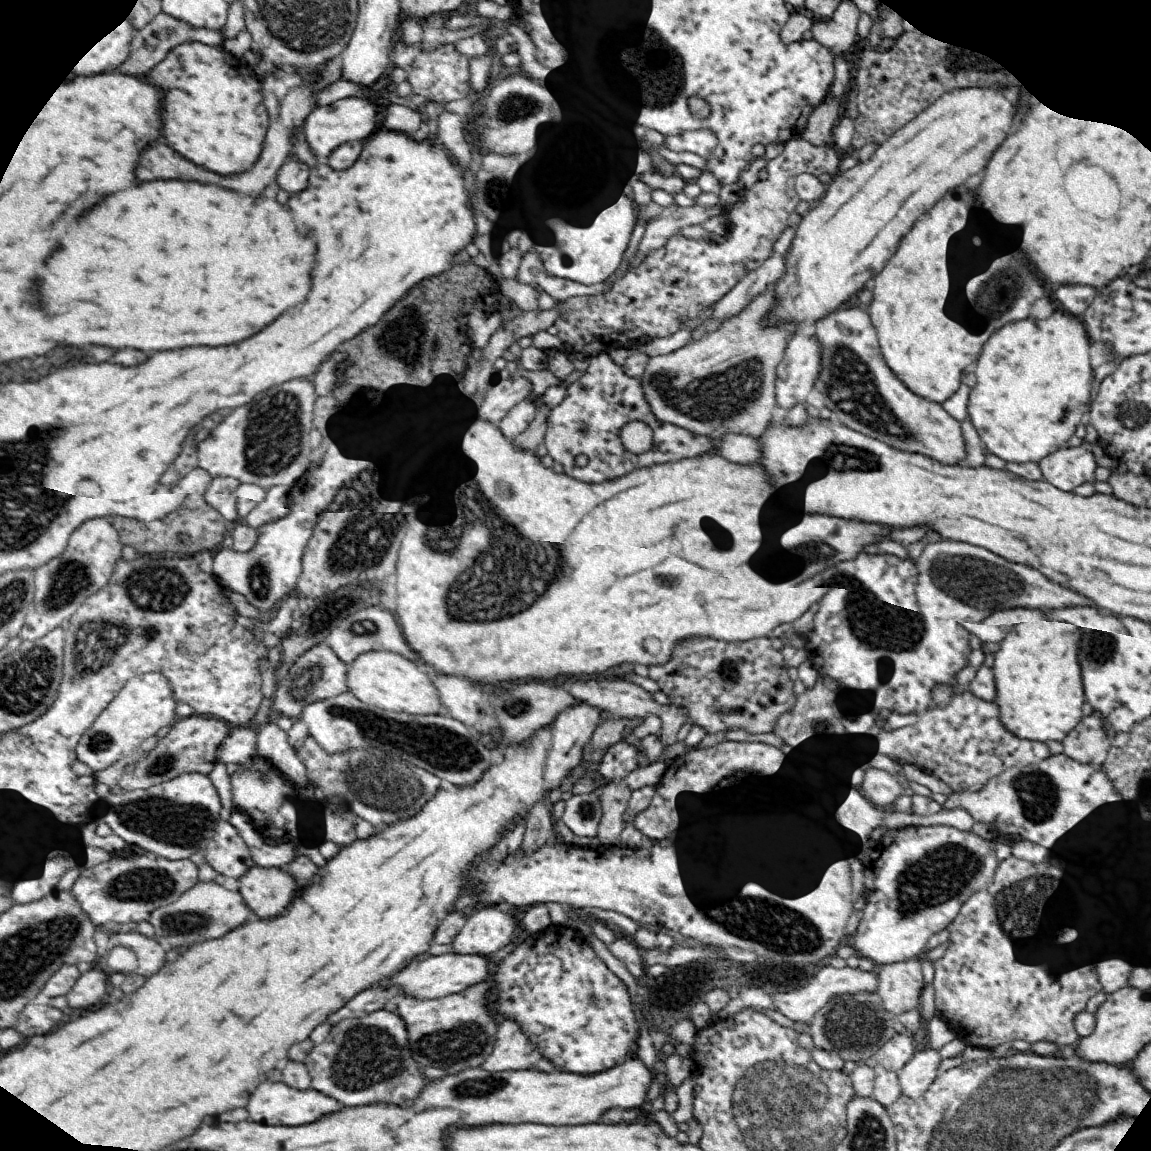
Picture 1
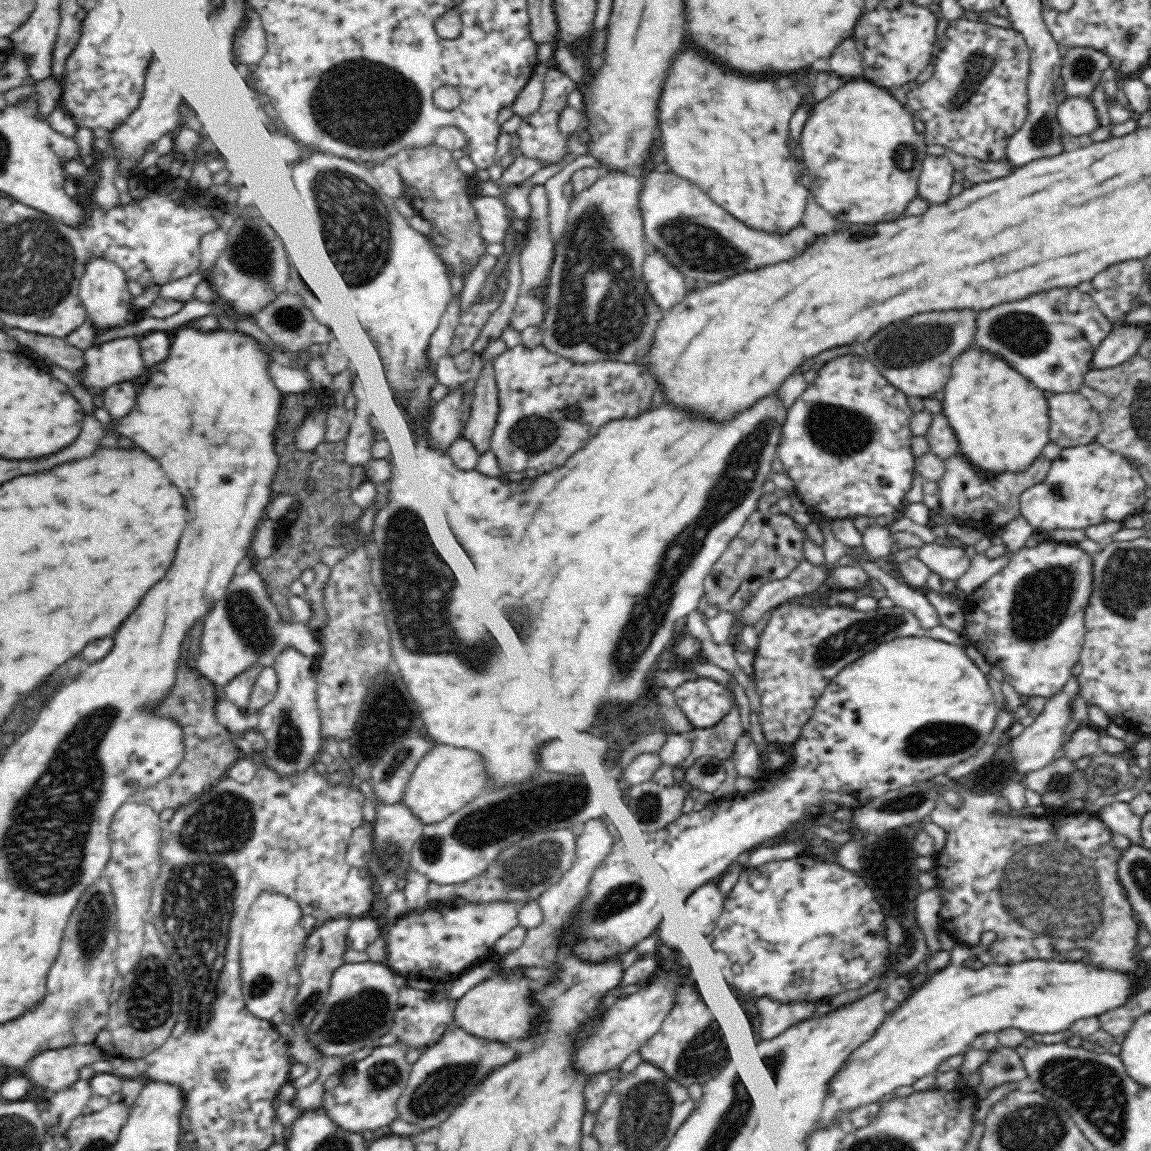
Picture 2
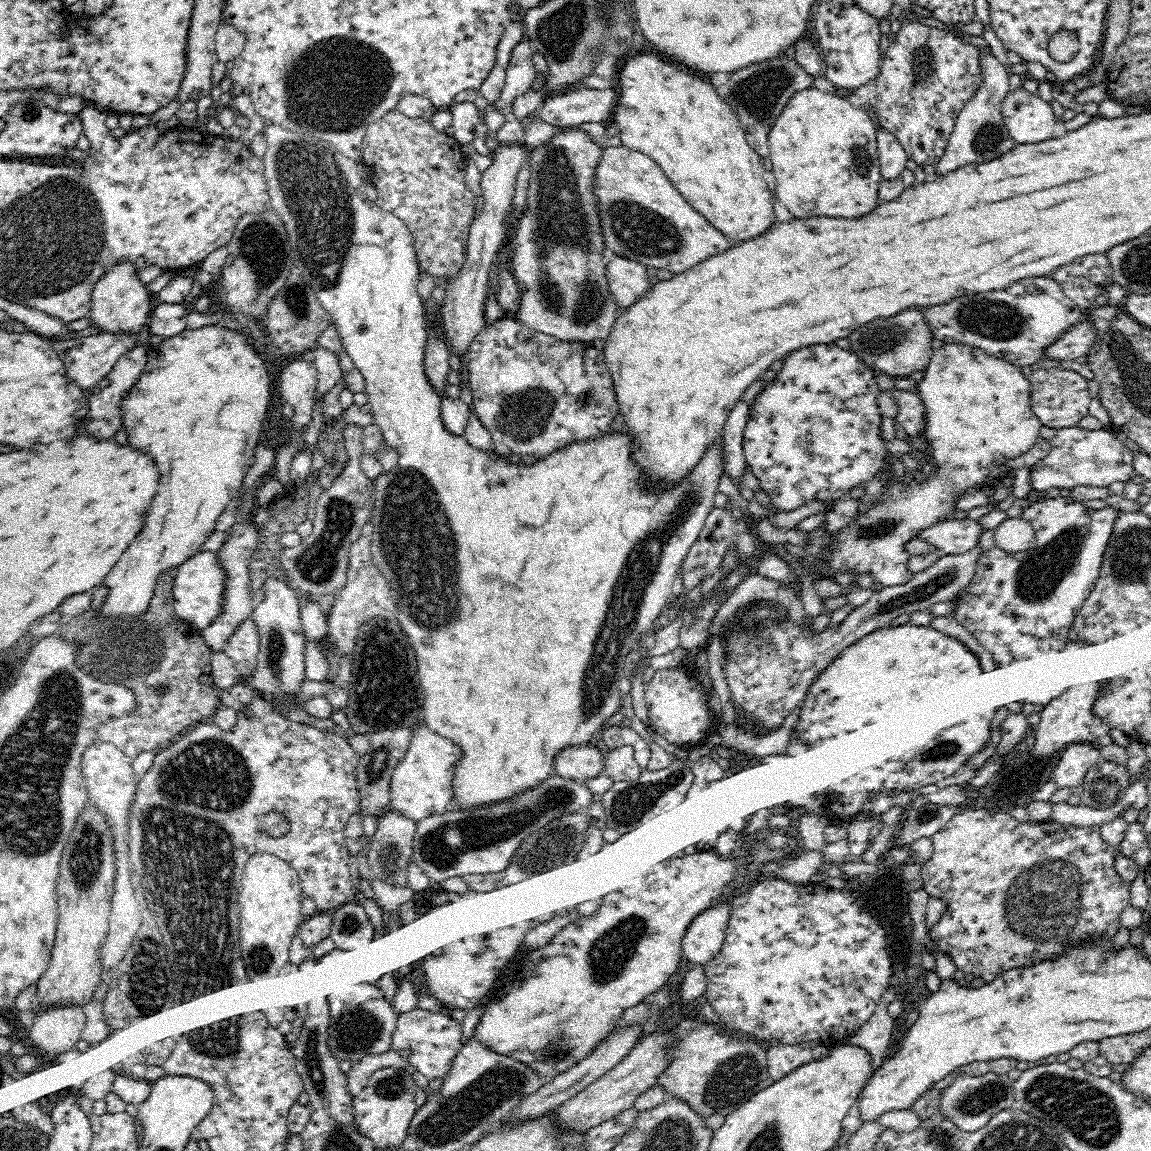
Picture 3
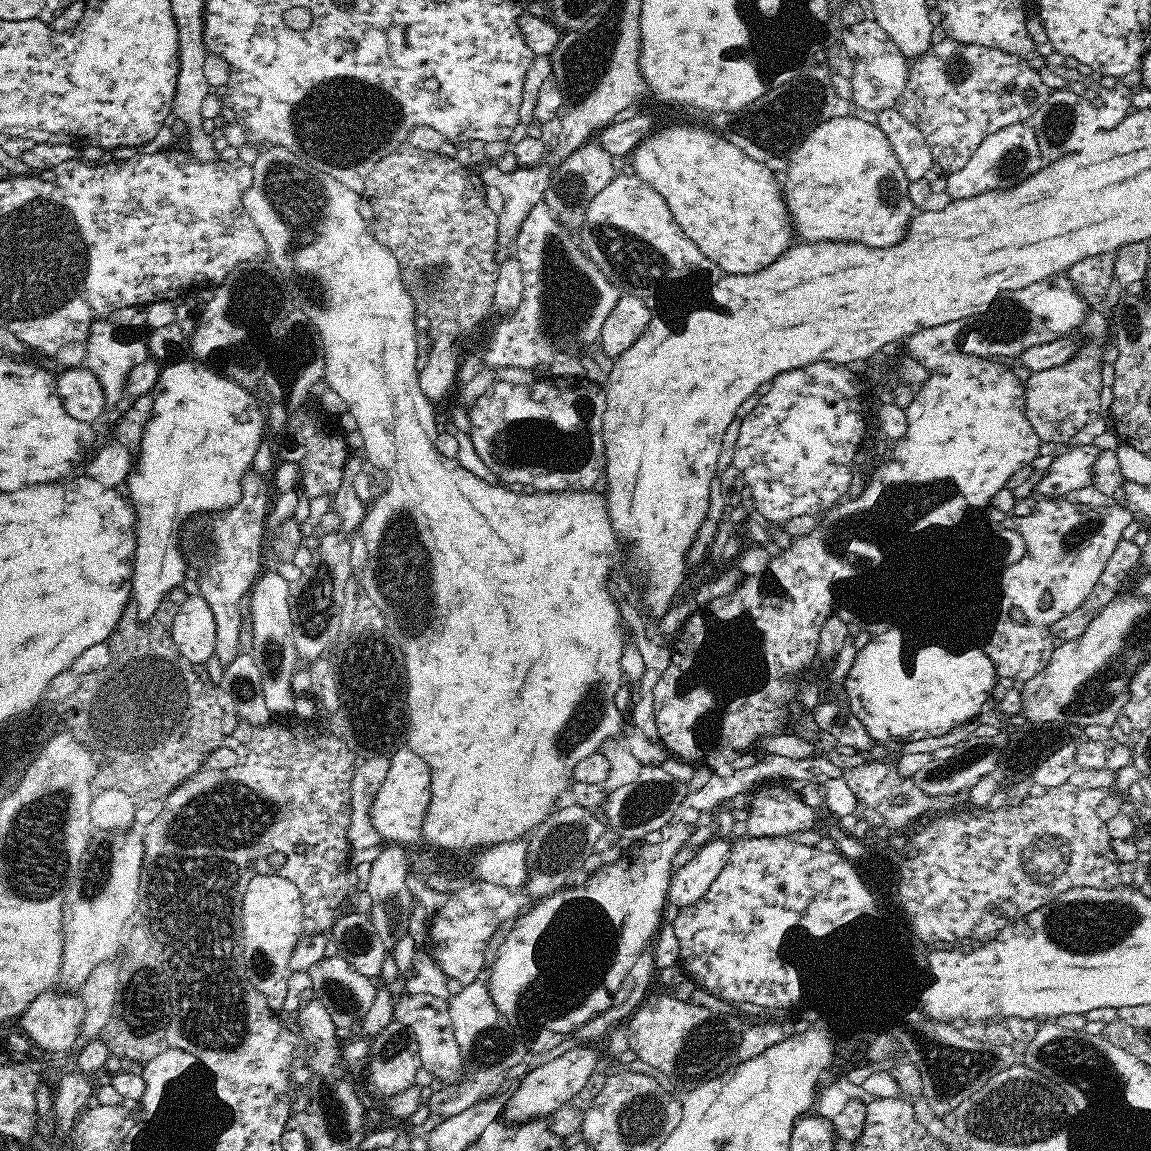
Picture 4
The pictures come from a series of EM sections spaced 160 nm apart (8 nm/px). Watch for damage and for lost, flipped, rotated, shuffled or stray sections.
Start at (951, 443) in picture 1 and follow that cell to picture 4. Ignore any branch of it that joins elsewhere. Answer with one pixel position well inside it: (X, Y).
(630, 230)

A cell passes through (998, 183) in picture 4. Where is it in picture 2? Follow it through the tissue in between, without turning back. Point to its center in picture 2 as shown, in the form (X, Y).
(1040, 138)

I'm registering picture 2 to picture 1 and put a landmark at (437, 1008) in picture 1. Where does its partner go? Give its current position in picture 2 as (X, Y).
(686, 1021)

